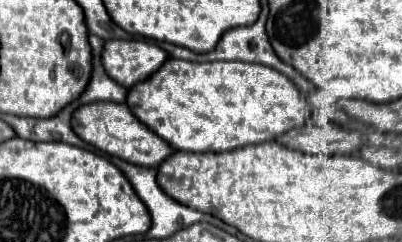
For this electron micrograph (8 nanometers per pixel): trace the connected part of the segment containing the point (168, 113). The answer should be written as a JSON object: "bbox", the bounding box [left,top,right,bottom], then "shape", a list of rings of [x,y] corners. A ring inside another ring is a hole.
{"bbox":[126,59,312,151],"shape":[[[168,59],[148,79],[132,85],[126,93],[126,105],[140,123],[176,151],[232,151],[252,143],[272,141],[304,123],[312,111],[294,83],[270,67],[242,61],[192,63],[182,59]]]}

